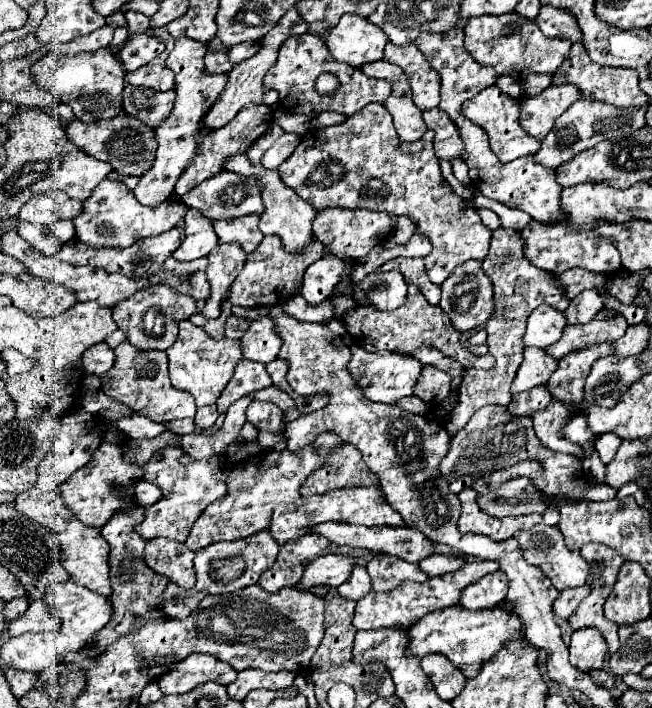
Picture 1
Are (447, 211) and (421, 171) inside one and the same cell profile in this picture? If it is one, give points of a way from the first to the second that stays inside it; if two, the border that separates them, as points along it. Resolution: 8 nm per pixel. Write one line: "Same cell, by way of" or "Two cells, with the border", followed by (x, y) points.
Same cell, by way of (420, 198)

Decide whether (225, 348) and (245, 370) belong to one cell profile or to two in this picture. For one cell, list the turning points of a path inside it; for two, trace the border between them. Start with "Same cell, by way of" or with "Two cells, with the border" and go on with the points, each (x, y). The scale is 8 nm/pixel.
Two cells, with the border (219, 414), (216, 401), (230, 382), (232, 375), (234, 375), (235, 366), (239, 363), (242, 356)

